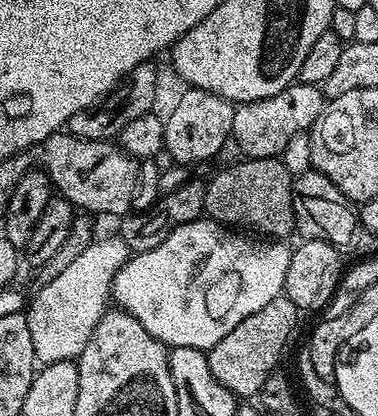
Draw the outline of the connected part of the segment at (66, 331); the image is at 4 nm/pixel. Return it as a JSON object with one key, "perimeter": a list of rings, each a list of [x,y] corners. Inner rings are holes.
{"perimeter":[[[120,235],[98,236],[87,247],[87,251],[68,264],[64,272],[36,290],[37,294],[27,308],[27,316],[31,343],[37,352],[38,362],[50,365],[56,361],[73,361],[81,356],[83,347],[87,347],[105,313],[117,270],[124,267],[130,256],[127,243],[123,243]]]}

